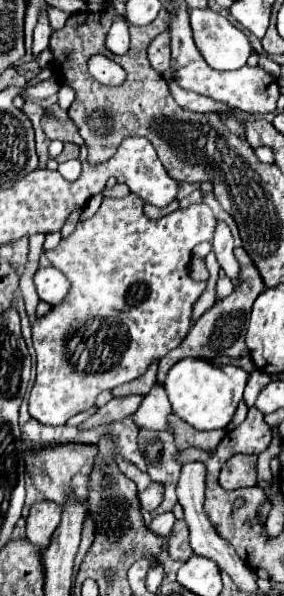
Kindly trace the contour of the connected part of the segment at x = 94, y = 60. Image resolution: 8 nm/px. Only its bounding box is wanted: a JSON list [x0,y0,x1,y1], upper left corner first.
[89,55,125,87]

